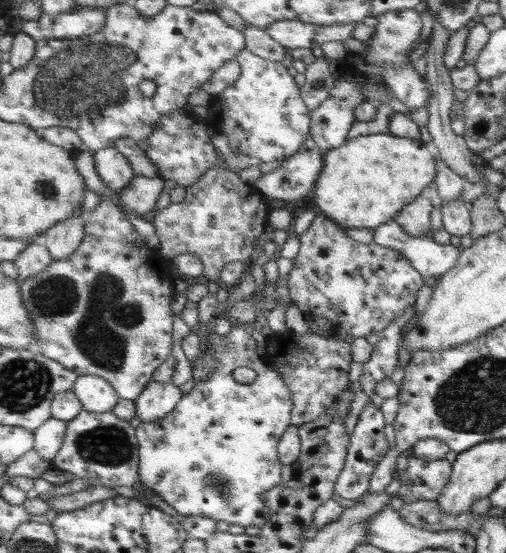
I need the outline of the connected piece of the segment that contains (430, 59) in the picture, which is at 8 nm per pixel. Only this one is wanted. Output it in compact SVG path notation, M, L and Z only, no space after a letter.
M439 22L432 23L432 30L429 38L429 46L423 54L426 66L425 66L425 81L430 89L429 98L427 98L427 104L425 104L426 111L428 113L428 120L426 124L427 131L431 136L431 141L435 144L439 151L439 157L443 160L443 163L451 169L453 173L456 173L459 177L465 179L469 183L481 182L479 173L475 170L473 162L469 158L466 143L464 139L455 135L455 133L449 127L450 118L448 116L449 108L453 105L452 85L447 68L444 68L442 62L442 55L444 49L446 49L446 43L448 42L450 31L445 29Z

